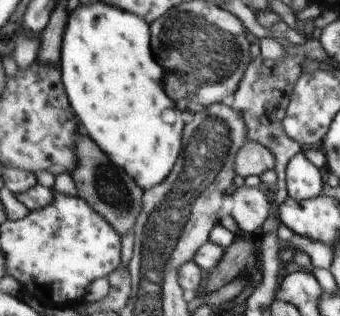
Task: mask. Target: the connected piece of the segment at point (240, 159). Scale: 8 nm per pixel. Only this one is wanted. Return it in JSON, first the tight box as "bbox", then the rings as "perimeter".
{"bbox":[234,141,276,178],"perimeter":[[[246,141],[234,157],[234,172],[246,178],[250,175],[264,174],[276,166],[276,158],[271,150],[256,141]]]}

